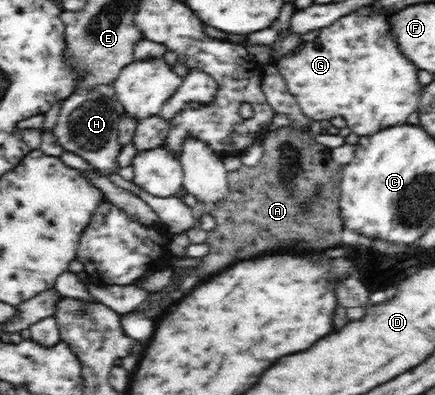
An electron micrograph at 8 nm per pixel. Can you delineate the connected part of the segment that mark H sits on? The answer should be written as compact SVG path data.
M95 91L87 94L75 92L64 101L57 125L52 131L57 138L57 144L63 147L64 151L82 157L95 170L107 174L117 173L120 170L117 162L122 148L117 140L120 135L118 129L120 116L114 109L112 104L114 101L117 101L116 95L108 98Z

